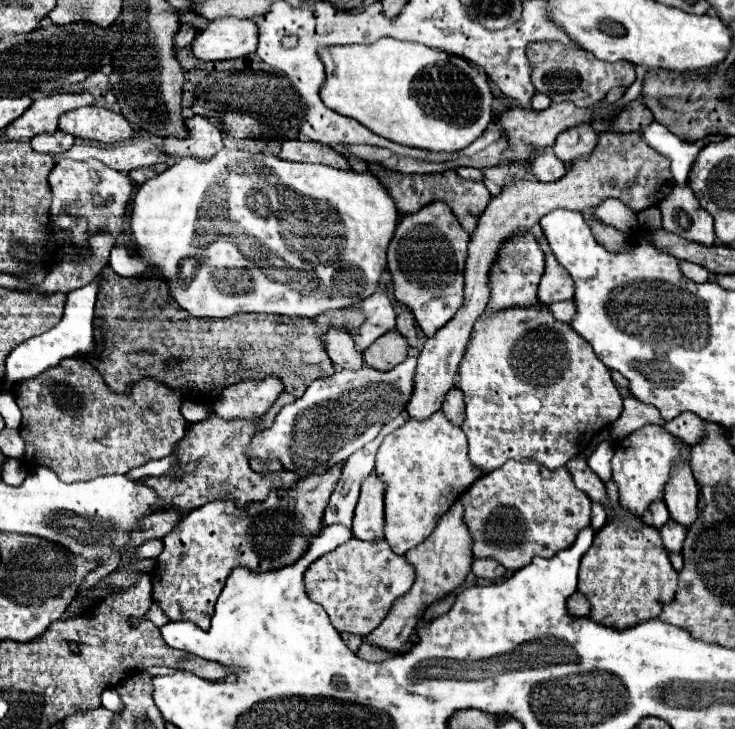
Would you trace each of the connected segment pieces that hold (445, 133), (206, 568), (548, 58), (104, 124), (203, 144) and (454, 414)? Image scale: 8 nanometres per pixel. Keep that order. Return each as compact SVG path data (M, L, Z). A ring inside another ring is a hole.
M380 38L374 44L324 46L318 56L324 62L326 72L326 80L320 90L322 102L330 110L354 118L374 134L398 144L432 152L458 152L472 144L492 120L492 92L488 76L480 66L460 56L396 38Z
M336 464L322 476L302 478L294 488L276 490L268 500L248 504L246 508L224 500L208 502L192 510L162 538L164 550L150 576L154 602L170 620L190 620L202 630L208 630L214 604L232 568L246 566L256 572L276 570L296 562L306 552L308 538L322 526L328 496L334 492L342 468L344 464Z
M560 42L530 44L526 54L532 64L532 84L538 92L548 94L552 102L572 102L578 108L590 108L596 106L610 88L628 88L636 80L634 66L630 62L602 62L586 50L568 48Z
M84 106L76 108L64 116L60 116L58 128L74 138L94 140L102 144L124 142L134 136L132 126L118 112L100 106Z
M192 116L186 122L188 136L184 140L162 140L160 148L174 158L196 158L196 160L210 160L222 150L222 130L216 122L206 116Z
M452 388L448 392L448 396L444 398L444 404L440 408L444 412L444 416L456 424L456 426L462 426L464 422L464 396L462 396L462 390L460 388Z

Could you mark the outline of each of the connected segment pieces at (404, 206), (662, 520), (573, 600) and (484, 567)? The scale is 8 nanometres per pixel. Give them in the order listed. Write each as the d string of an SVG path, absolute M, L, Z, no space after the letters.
M370 162L368 170L388 188L388 192L394 198L396 208L402 216L412 214L412 212L420 210L422 206L426 206L434 200L442 200L452 208L458 222L462 224L462 228L468 234L472 234L476 230L478 218L492 198L492 194L488 192L488 188L482 182L466 182L454 170L446 170L446 172L440 172L440 174L402 174L402 172L396 172L396 170L388 170L388 168L384 168L382 164L376 164L376 162Z
M656 500L656 502L652 502L652 504L646 508L646 512L642 514L642 518L644 518L644 522L646 522L648 526L662 528L662 526L668 522L668 518L670 518L664 500Z
M576 592L574 596L568 598L568 612L572 616L590 616L590 602L582 592Z
M474 560L472 572L478 578L486 578L486 580L492 580L492 582L496 582L496 580L506 576L506 568L496 560Z

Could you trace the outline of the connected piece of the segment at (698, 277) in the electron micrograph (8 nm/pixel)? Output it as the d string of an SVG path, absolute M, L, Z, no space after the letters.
M680 262L680 268L682 268L682 274L692 280L692 282L708 282L710 280L710 272L698 264L692 264L692 262Z

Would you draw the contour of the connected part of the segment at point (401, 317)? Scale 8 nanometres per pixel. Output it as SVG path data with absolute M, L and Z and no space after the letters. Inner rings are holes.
M404 310L398 314L396 318L396 332L402 332L402 336L408 340L410 348L416 352L416 346L418 346L418 334L416 334L416 324L414 324L414 316Z

